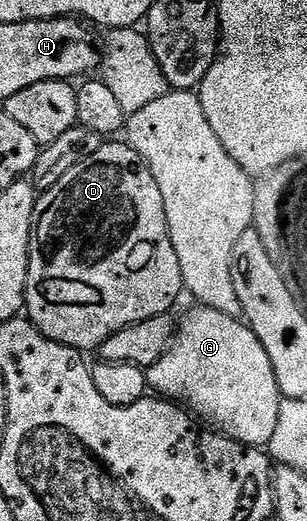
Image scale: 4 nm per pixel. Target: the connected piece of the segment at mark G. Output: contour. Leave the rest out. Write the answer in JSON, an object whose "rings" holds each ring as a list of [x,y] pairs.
{"rings":[[[194,305],[177,324],[169,349],[145,372],[146,386],[155,396],[181,405],[229,439],[260,448],[272,441],[283,397],[264,345],[241,318]]]}

